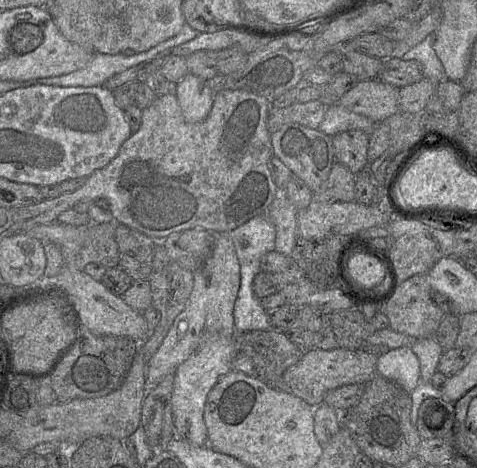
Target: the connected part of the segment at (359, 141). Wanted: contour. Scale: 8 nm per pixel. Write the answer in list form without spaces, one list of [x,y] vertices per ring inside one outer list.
[[[361,130],[340,132],[332,137],[335,161],[353,174],[368,166],[369,135]]]

